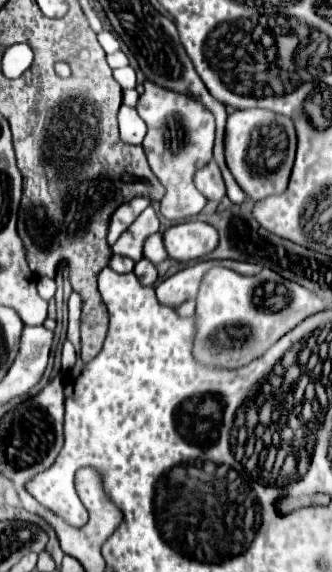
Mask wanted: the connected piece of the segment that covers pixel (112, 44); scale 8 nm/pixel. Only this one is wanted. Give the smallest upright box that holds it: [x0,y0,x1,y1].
[97,31,121,54]

